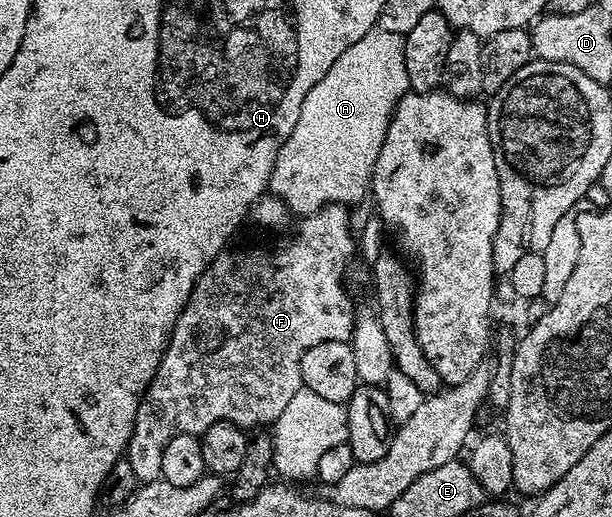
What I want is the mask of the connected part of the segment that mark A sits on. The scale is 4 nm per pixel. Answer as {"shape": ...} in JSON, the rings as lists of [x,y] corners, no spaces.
{"shape":[[[375,29],[364,33],[354,45],[348,45],[340,57],[304,97],[294,128],[282,142],[270,173],[268,191],[281,199],[295,216],[311,215],[330,203],[351,205],[367,198],[370,174],[374,171],[380,145],[384,143],[390,117],[399,99],[410,91],[408,69],[404,69],[404,39],[396,33]]]}

